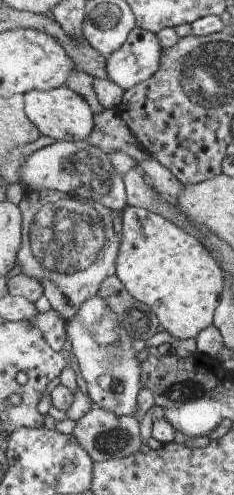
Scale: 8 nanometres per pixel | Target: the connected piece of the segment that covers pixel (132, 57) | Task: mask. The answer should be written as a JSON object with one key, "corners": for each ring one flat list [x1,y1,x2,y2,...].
{"corners":[[135,27,124,45,107,58,108,80,123,90,136,87,158,70,162,50,156,34]]}

